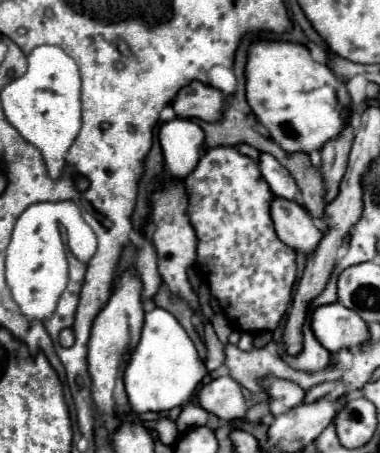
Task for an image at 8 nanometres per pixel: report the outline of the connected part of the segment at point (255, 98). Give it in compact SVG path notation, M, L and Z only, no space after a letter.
M283 40L251 42L245 78L247 102L253 114L283 150L309 154L341 132L341 110L351 102L345 82L341 82L327 64L315 62L303 44Z

